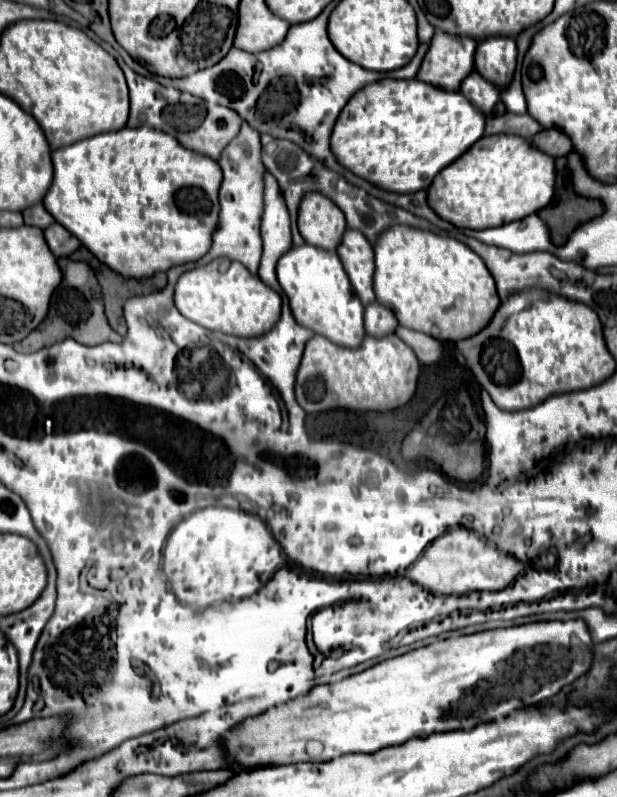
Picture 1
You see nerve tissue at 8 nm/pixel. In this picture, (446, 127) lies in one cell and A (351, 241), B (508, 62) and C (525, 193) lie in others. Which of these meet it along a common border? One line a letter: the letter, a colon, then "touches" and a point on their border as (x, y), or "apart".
A: apart
B: apart
C: touches (455, 160)

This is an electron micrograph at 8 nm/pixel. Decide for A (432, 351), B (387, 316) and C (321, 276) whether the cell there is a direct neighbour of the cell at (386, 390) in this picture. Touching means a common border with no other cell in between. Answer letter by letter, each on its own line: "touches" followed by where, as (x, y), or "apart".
A: touches (409, 347)
B: touches (379, 336)
C: touches (338, 343)

